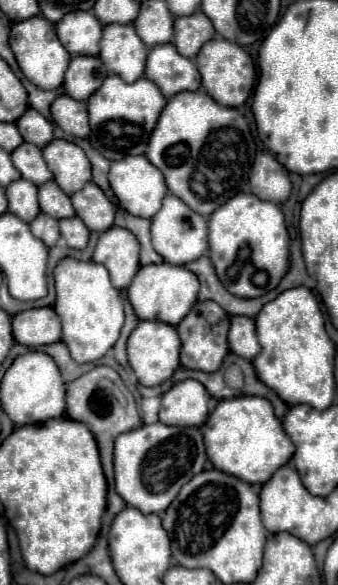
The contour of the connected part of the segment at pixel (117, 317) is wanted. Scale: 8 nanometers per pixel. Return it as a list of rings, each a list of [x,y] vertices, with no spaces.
[[[65,257],[53,271],[55,277],[55,313],[61,319],[61,341],[69,347],[77,363],[91,363],[101,359],[117,341],[123,327],[123,305],[119,291],[111,285],[109,273],[103,265],[93,261],[77,261]]]

